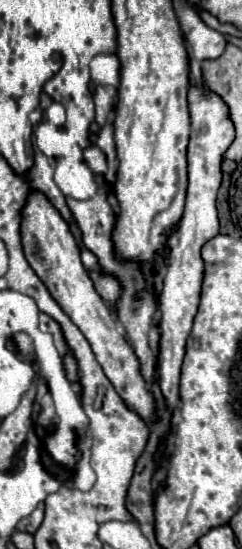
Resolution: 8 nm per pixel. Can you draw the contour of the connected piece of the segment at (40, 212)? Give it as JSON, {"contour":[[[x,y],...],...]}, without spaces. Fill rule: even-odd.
{"contour":[[[30,191],[26,205],[22,207],[20,233],[22,233],[22,249],[24,249],[26,261],[30,263],[34,273],[40,277],[40,281],[46,285],[50,295],[58,301],[62,311],[84,333],[84,337],[92,345],[92,351],[98,363],[102,365],[106,377],[116,387],[118,395],[144,421],[154,421],[154,399],[150,391],[146,389],[146,383],[138,371],[138,359],[132,347],[128,345],[128,341],[124,339],[106,301],[98,295],[94,281],[90,279],[90,273],[82,265],[80,245],[70,229],[70,223],[60,215],[60,211],[50,203],[50,199],[42,191]]]}

